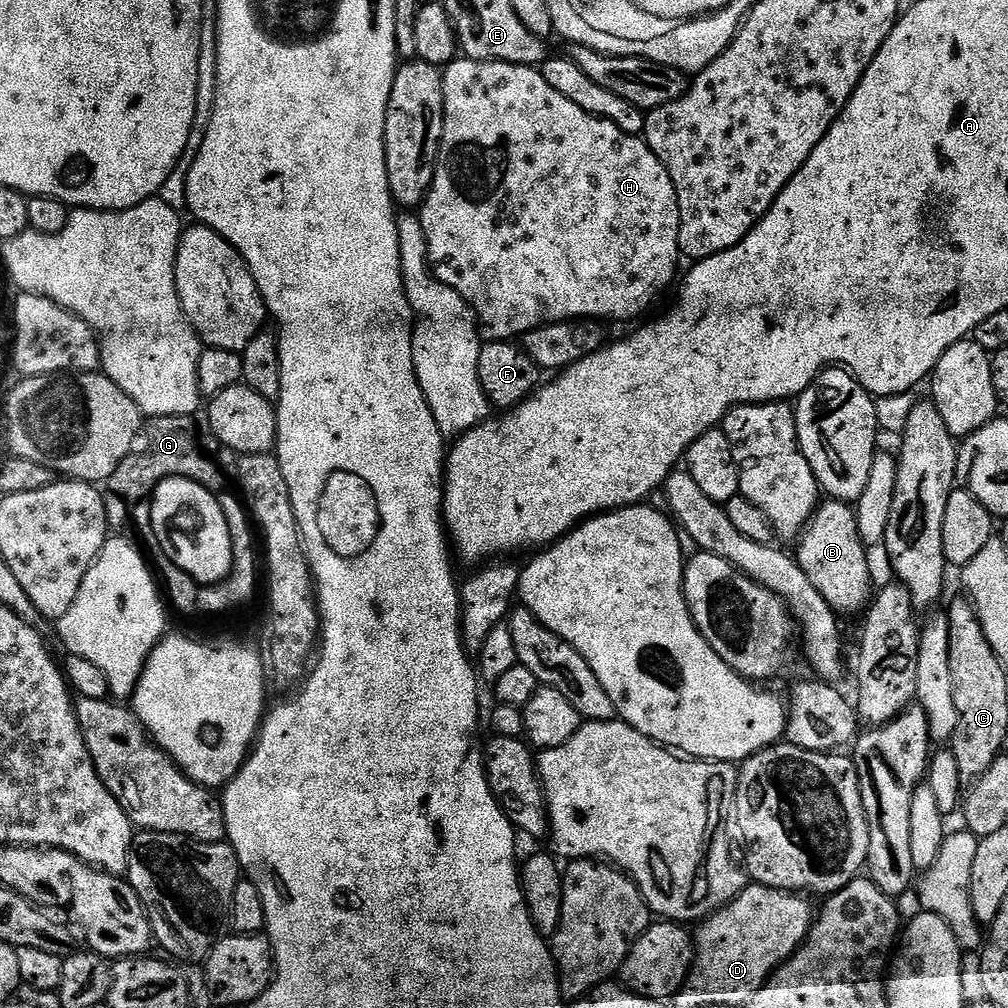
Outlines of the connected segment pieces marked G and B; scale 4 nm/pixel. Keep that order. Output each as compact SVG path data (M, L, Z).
M190 416L151 417L143 429L142 443L139 445L138 450L133 450L133 452L120 463L118 470L114 470L114 474L106 482L107 491L109 493L112 491L120 500L129 500L129 505L135 506L147 501L152 493L155 492L158 485L166 478L181 476L182 478L190 478L194 482L198 482L203 488L209 488L212 492L217 494L223 493L226 488L226 485L224 485L224 476L220 473L219 466L200 449L200 436L196 433L196 422L197 421Z
M825 499L799 537L799 544L800 549L794 552L795 558L802 570L806 570L806 578L810 578L814 590L826 598L832 611L837 614L863 613L874 595L874 587L872 568L868 565L870 552L858 534L855 507L842 500Z

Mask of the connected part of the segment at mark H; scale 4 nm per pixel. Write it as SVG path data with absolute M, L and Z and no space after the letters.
M457 58L443 69L443 74L444 133L442 134L442 142L440 143L440 154L436 157L434 182L430 186L427 198L425 198L423 204L418 209L418 215L422 222L422 230L426 234L428 262L431 271L437 280L441 280L446 286L450 286L458 294L462 294L462 298L471 306L472 311L476 313L479 327L482 329L483 339L485 341L511 341L513 338L523 337L524 333L530 330L534 330L545 324L559 324L562 320L582 320L587 318L597 322L609 322L608 320L632 320L635 316L642 315L655 302L656 295L663 288L671 286L672 279L676 276L676 267L679 266L680 260L682 261L682 253L680 250L680 211L678 210L676 187L666 170L666 166L652 153L647 142L640 136L631 136L622 130L618 130L618 126L614 126L614 122L604 120L601 116L590 114L586 110L582 110L582 106L574 106L574 102L570 102L570 98L562 98L562 94L558 94L558 90L554 90L554 86L550 86L550 82L546 82L546 78L540 73L539 67L526 64L507 64L506 62L498 62L497 60Z

